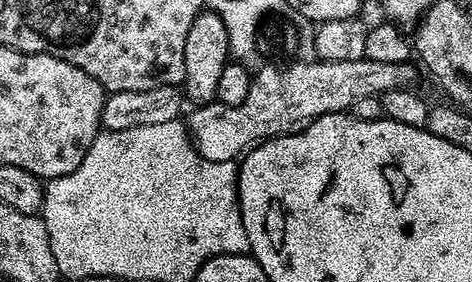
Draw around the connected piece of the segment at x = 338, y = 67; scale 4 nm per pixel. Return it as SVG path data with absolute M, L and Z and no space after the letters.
M367 58L313 61L294 62L282 71L262 67L251 77L248 100L244 100L244 104L229 106L215 100L204 106L194 106L188 117L188 129L198 154L213 162L231 162L247 148L267 138L289 134L305 126L308 120L349 111L360 96L381 96L392 89L413 87L419 70L413 61L400 64L379 64Z

